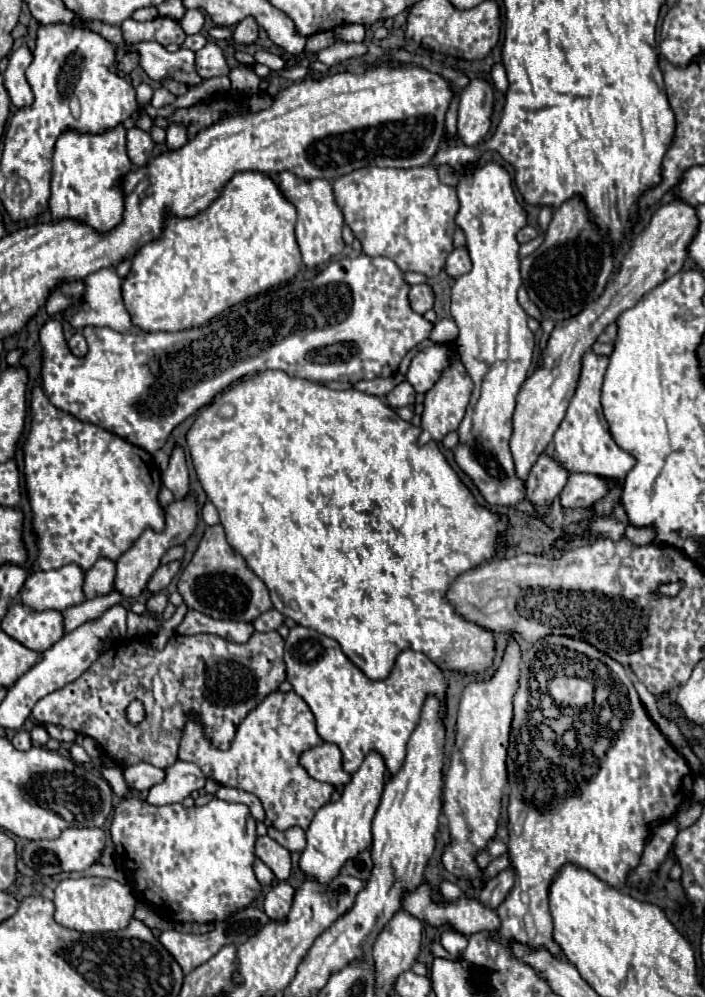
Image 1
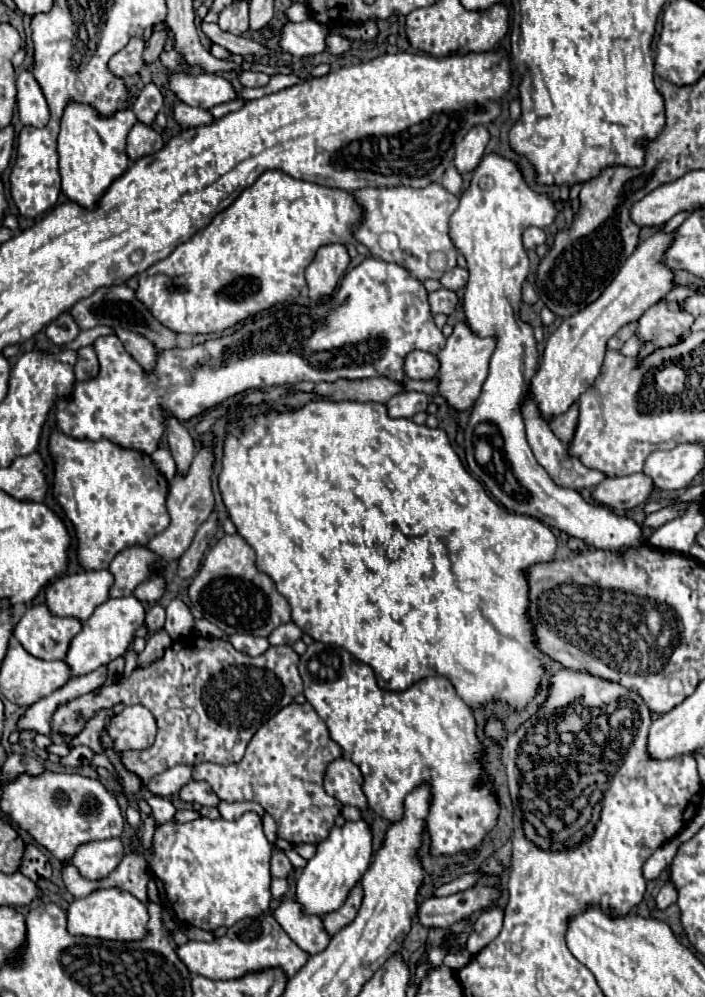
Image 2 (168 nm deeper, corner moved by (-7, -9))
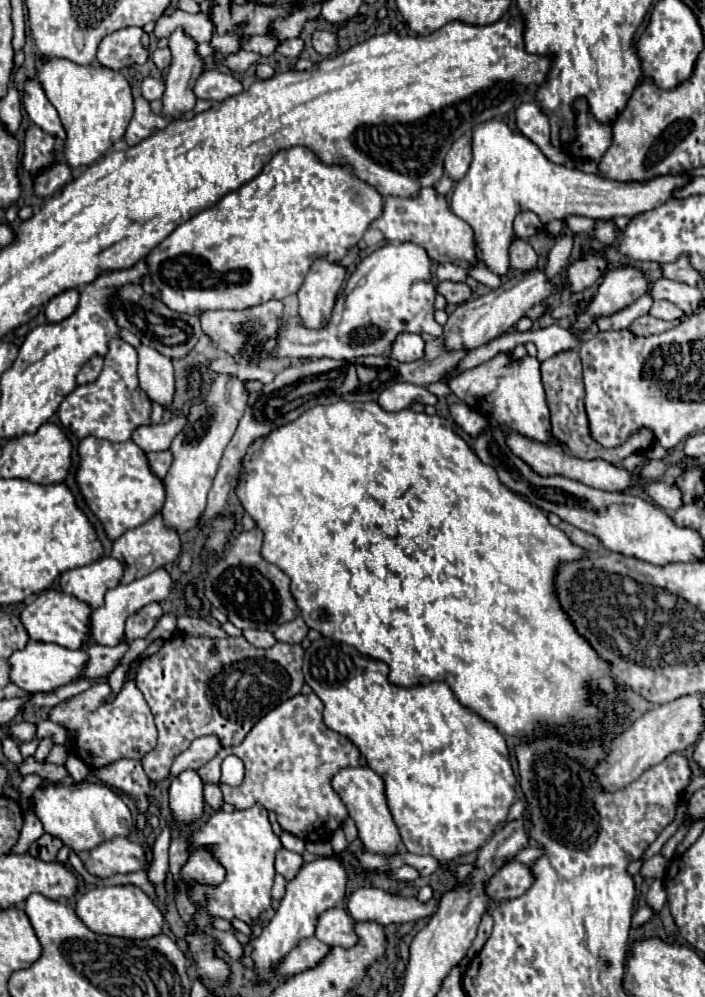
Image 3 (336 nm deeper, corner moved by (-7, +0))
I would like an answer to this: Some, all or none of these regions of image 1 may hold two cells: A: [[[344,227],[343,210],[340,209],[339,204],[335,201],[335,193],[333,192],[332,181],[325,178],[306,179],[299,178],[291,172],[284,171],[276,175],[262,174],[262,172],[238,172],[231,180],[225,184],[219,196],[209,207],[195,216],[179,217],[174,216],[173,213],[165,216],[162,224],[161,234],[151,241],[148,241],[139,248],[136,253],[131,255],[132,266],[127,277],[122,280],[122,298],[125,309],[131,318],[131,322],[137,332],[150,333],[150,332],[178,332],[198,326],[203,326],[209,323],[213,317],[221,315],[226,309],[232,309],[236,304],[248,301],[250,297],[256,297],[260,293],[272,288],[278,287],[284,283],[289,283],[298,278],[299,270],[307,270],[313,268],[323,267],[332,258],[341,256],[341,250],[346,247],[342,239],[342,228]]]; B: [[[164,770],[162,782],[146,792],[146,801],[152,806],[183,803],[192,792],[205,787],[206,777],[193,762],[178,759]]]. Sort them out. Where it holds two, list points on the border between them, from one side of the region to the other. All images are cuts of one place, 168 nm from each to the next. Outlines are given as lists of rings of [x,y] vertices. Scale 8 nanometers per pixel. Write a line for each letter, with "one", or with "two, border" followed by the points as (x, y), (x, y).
A: two, border (272, 175), (271, 178), (279, 191), (294, 205), (297, 216), (295, 241), (304, 267)
B: one

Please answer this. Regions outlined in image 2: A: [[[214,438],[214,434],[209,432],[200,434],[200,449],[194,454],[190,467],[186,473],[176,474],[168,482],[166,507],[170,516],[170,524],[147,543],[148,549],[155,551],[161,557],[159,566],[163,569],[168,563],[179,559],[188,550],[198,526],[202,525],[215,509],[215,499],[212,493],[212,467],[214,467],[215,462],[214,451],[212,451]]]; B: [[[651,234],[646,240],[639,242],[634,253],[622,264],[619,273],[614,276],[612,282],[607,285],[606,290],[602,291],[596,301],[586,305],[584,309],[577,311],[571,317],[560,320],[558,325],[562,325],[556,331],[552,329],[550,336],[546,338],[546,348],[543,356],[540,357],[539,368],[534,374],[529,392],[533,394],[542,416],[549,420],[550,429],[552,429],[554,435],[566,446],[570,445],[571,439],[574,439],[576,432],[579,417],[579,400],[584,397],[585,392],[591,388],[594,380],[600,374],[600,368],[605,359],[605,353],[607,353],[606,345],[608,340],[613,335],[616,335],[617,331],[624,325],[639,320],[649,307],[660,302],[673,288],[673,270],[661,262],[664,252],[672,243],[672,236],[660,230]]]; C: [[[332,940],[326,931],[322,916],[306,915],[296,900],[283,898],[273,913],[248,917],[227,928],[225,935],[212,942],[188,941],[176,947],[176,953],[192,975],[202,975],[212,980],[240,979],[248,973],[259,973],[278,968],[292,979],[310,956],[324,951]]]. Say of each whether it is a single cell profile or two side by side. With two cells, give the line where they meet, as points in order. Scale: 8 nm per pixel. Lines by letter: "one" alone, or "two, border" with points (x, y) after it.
A: one
B: two, border (578, 402), (575, 401), (564, 412), (553, 414), (549, 419)
C: two, border (272, 913), (272, 916), (281, 928), (310, 955)

